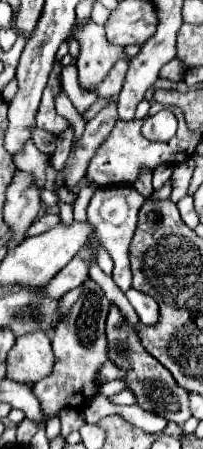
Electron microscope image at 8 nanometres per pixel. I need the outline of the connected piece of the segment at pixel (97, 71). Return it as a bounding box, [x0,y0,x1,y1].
[73,22,129,92]

